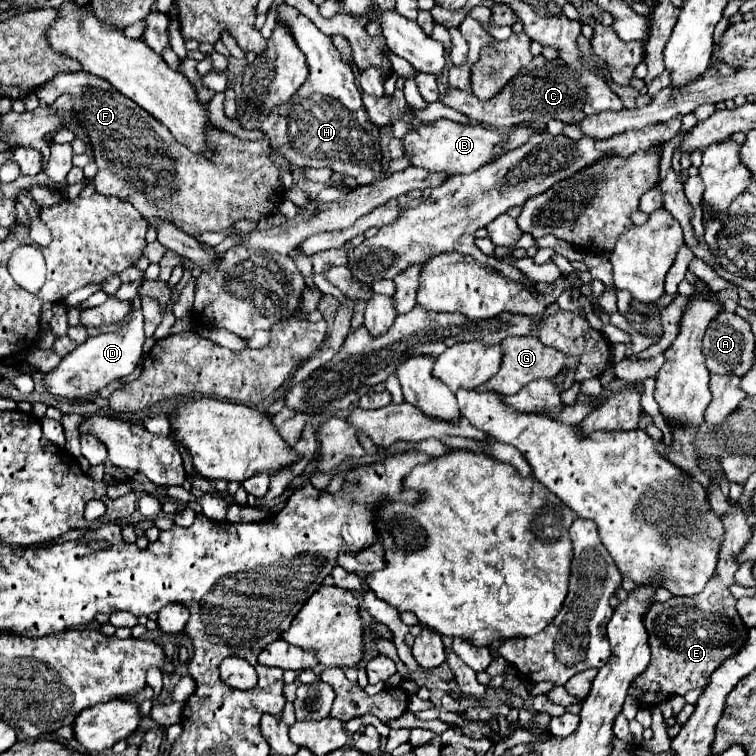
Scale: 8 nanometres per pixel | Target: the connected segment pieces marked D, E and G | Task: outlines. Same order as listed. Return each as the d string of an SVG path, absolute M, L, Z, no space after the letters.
M135 311L135 317L131 323L123 323L121 331L117 333L101 333L97 337L89 337L83 345L77 345L71 353L67 353L61 363L45 373L43 383L51 395L67 397L67 399L89 399L91 395L99 393L105 385L109 385L115 379L121 379L137 367L137 361L141 359L145 343L145 331L143 331L143 313Z
M731 503L731 513L725 513L725 541L719 563L707 587L693 597L671 597L669 601L653 603L651 609L647 609L643 621L653 651L651 663L647 671L631 683L629 691L639 703L655 707L673 695L687 695L693 689L707 687L711 671L715 671L723 659L735 655L745 643L747 627L735 609L735 597L727 593L727 583L735 583L735 571L739 569L737 555L747 545L747 539L751 539L751 531L753 527L743 519L739 505Z
M535 335L527 337L507 337L501 341L503 343L503 367L499 367L497 375L493 375L487 383L479 385L477 391L493 391L499 395L515 395L519 389L523 389L527 383L535 379L555 379L561 375L567 367L575 367L577 359L571 359L557 349L545 347Z

